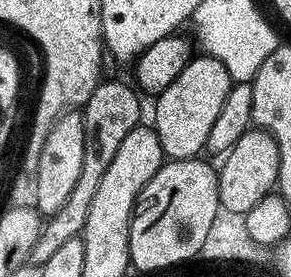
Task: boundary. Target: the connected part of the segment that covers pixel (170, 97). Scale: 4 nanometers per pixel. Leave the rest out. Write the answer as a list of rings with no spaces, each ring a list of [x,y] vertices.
[[[194,55],[184,71],[168,83],[166,90],[157,94],[152,127],[158,133],[160,147],[167,158],[182,161],[186,157],[198,157],[205,150],[208,131],[212,131],[212,123],[216,123],[216,115],[220,115],[224,99],[228,99],[231,84],[228,71],[218,59]]]

